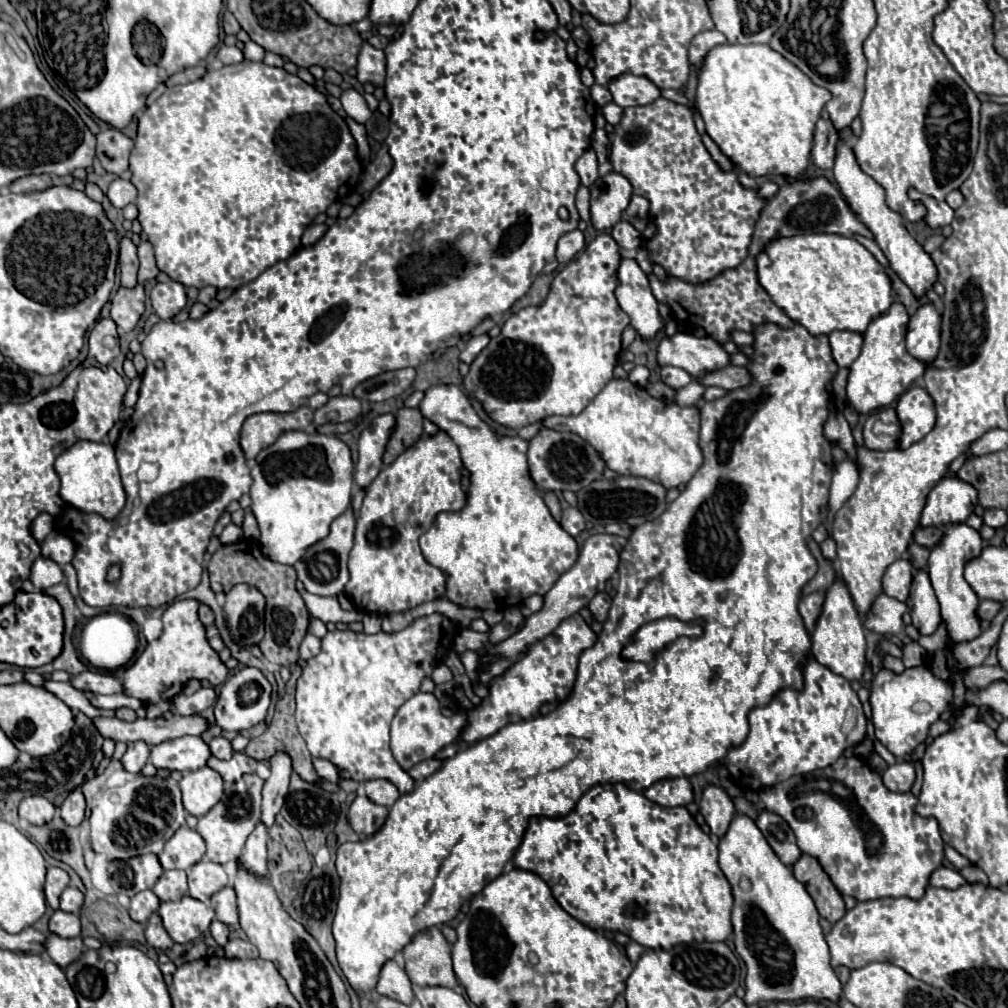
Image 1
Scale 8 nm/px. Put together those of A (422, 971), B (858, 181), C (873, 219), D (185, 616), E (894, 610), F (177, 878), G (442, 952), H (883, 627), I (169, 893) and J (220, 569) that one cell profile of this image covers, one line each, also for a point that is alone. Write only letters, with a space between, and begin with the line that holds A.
A G
B C
D
E H
F I
J

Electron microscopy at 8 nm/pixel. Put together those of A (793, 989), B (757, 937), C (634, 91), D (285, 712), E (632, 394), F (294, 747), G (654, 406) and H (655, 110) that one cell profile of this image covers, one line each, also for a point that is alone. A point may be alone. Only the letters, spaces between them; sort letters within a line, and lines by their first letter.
A B
C
D F
E G
H

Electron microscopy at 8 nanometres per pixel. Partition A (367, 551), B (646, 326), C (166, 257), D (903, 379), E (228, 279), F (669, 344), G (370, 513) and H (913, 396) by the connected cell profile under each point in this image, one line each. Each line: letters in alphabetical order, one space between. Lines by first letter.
A G
B
C E
D
F
H

